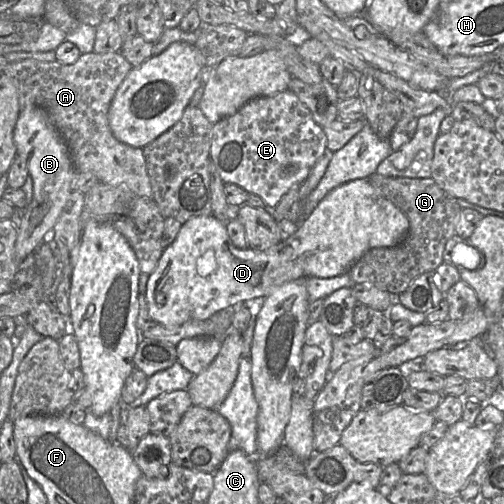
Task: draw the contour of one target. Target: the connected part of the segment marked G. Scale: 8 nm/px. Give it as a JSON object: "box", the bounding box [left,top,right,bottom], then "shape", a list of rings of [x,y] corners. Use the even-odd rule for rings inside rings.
{"box":[347,172,462,297],"shape":[[[376,172],[366,178],[391,203],[399,208],[408,218],[409,229],[405,238],[392,247],[372,248],[362,255],[347,271],[355,283],[370,283],[380,290],[396,297],[405,291],[419,275],[435,271],[443,263],[443,253],[447,241],[455,235],[456,217],[462,210],[457,198],[452,197],[431,178],[386,177]]]}

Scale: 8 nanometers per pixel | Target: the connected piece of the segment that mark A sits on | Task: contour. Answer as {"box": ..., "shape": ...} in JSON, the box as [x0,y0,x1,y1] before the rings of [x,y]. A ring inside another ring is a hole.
{"box":[3,52,153,198],"shape":[[[91,52],[81,54],[73,64],[62,64],[59,61],[43,62],[35,59],[10,62],[4,68],[3,74],[10,77],[16,85],[21,109],[40,107],[47,112],[52,124],[65,141],[78,172],[91,172],[100,182],[112,186],[126,185],[138,196],[153,198],[143,148],[135,148],[120,142],[113,135],[108,120],[108,111],[115,93],[132,68],[133,66],[120,52]]]}

